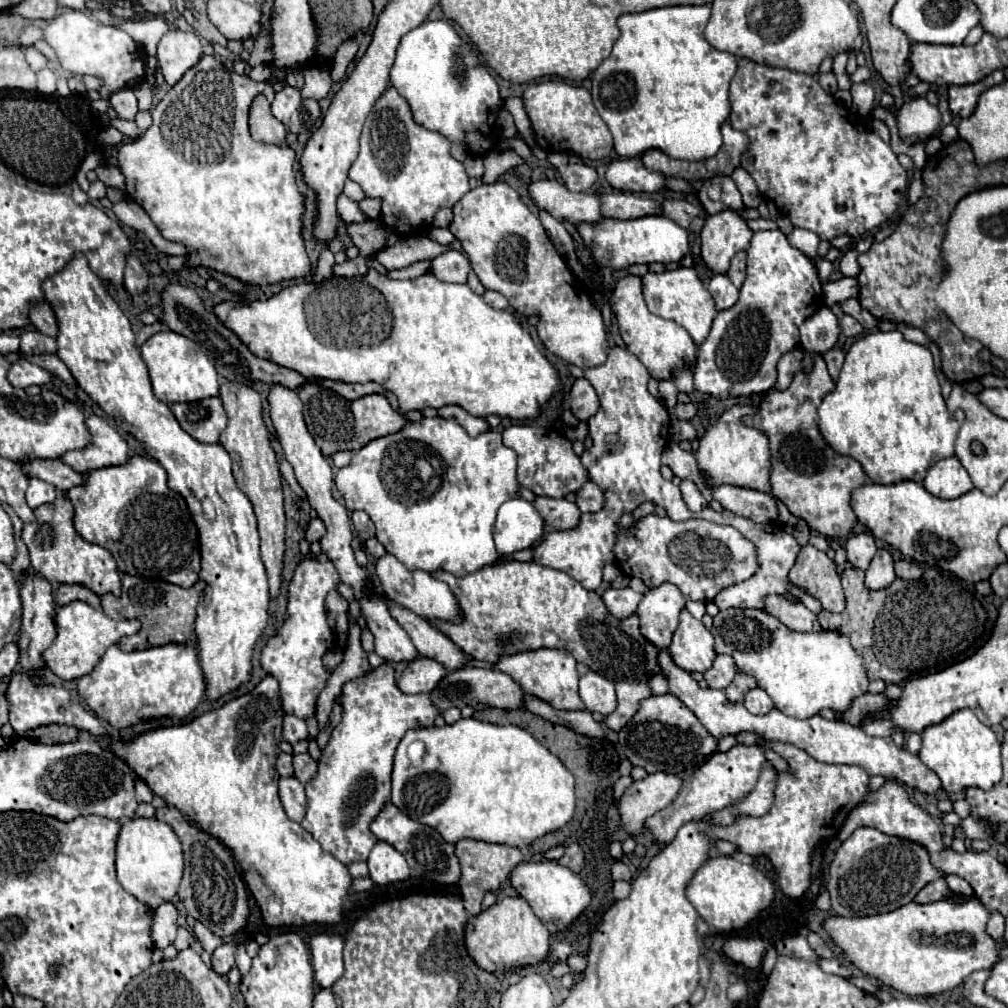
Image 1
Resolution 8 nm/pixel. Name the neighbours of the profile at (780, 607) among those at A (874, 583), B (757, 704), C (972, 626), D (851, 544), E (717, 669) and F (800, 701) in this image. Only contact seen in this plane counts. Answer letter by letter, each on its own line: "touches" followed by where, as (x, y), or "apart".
A: apart
B: apart
C: touches (818, 623)
D: apart
E: apart
F: touches (786, 625)

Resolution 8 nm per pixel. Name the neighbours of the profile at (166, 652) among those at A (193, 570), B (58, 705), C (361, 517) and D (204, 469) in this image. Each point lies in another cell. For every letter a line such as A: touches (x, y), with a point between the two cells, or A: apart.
A: apart
B: touches (91, 710)
C: apart
D: touches (202, 670)

